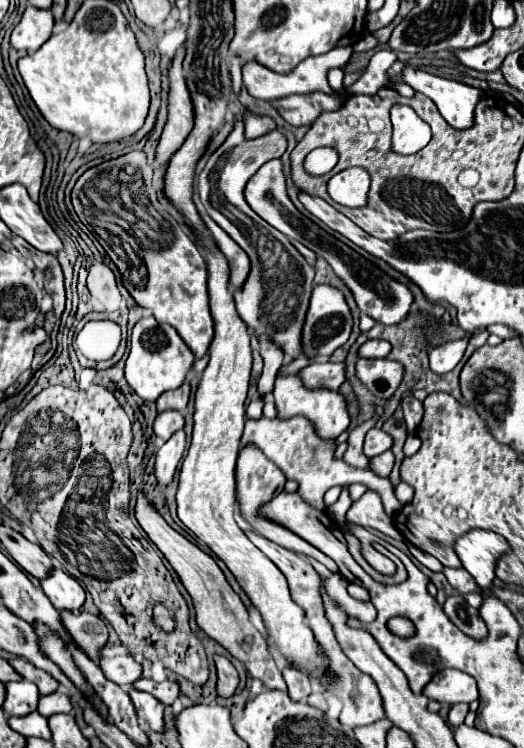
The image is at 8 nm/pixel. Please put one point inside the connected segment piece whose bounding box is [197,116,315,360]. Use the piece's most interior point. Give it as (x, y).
(273, 302)

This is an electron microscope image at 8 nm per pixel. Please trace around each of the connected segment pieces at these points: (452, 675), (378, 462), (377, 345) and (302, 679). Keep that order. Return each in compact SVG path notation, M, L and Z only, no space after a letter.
M449 668L437 672L431 678L431 682L425 686L423 694L429 700L437 700L441 704L473 702L479 698L475 678L461 670L449 670Z
M391 450L389 452L383 452L381 456L377 456L377 458L371 460L371 468L375 472L391 472L393 470L393 464L395 464L395 456L393 456Z
M367 340L361 350L359 356L361 358L385 358L391 352L391 344L387 340Z
M283 668L283 678L289 686L289 696L291 700L307 700L307 696L311 694L311 678L297 668Z

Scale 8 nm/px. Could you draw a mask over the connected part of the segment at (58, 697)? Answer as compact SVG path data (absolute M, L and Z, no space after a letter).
M53 692L53 694L47 694L47 696L41 696L39 698L39 708L37 708L37 712L41 714L41 716L45 716L45 718L49 718L49 716L53 716L53 714L59 714L59 712L71 712L71 698L67 696L67 694L63 694L63 692Z

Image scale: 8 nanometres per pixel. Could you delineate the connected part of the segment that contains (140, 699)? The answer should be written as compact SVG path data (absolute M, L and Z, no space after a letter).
M135 688L129 690L129 696L135 706L139 722L141 724L145 722L155 732L163 732L163 704L157 698L149 696L147 692L141 692Z

